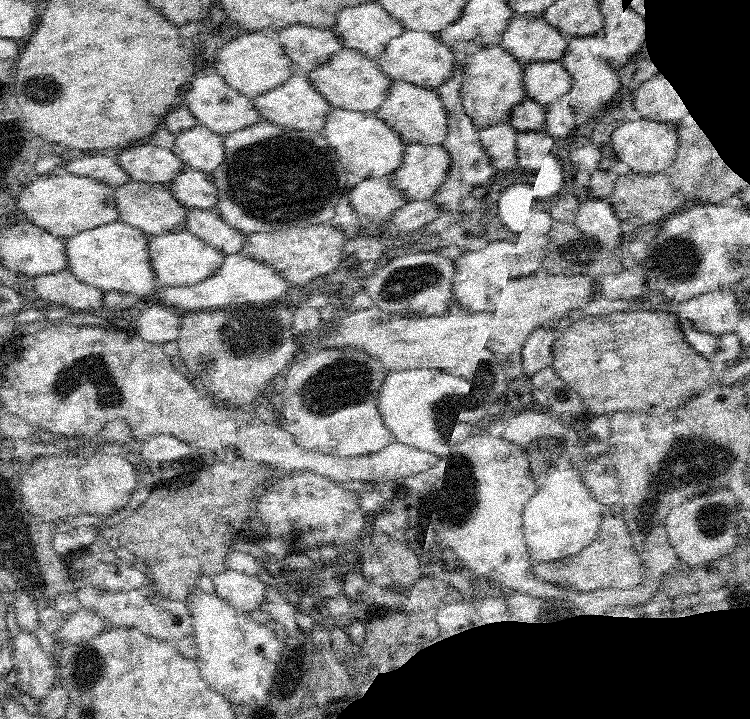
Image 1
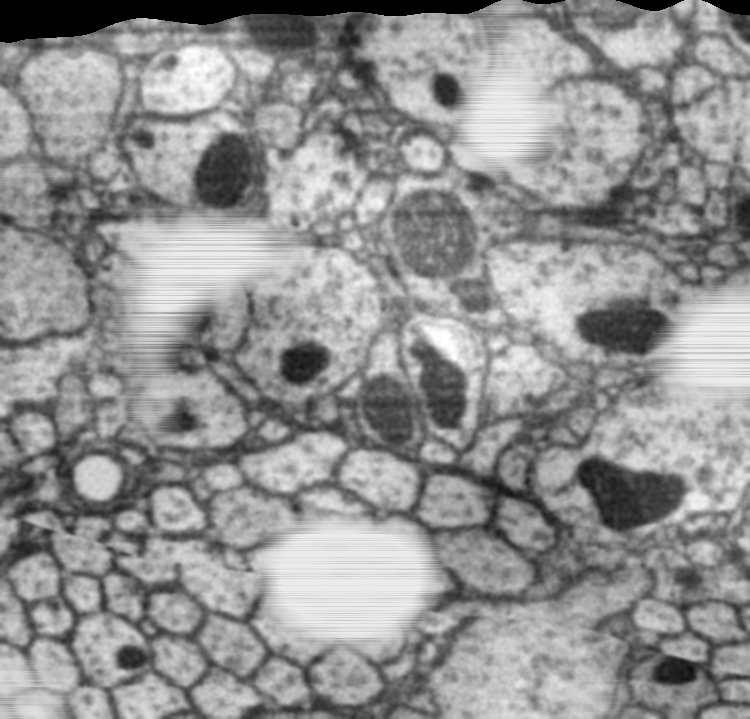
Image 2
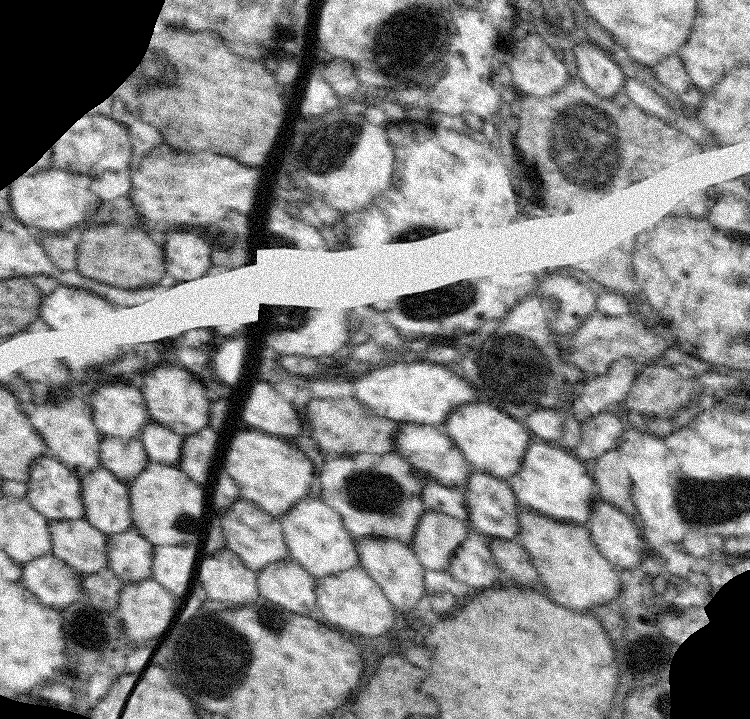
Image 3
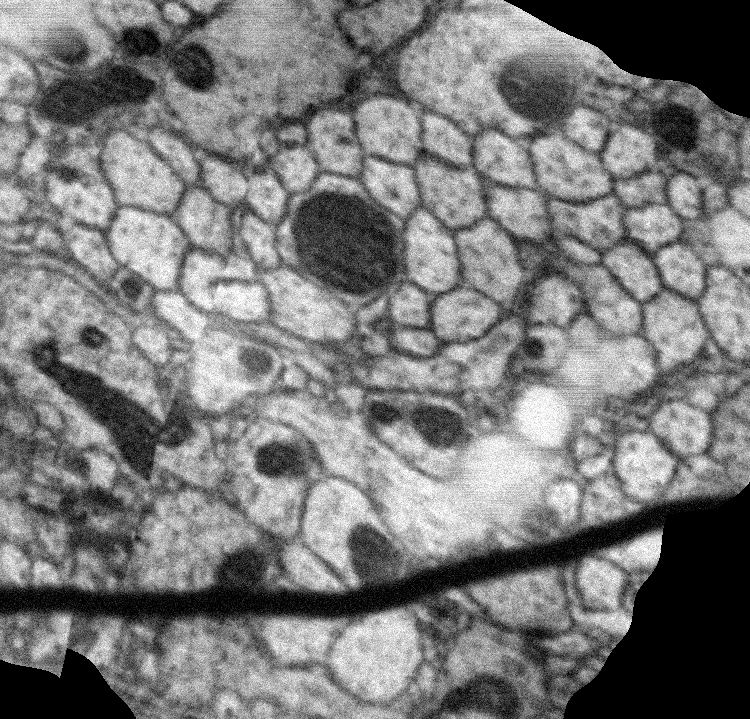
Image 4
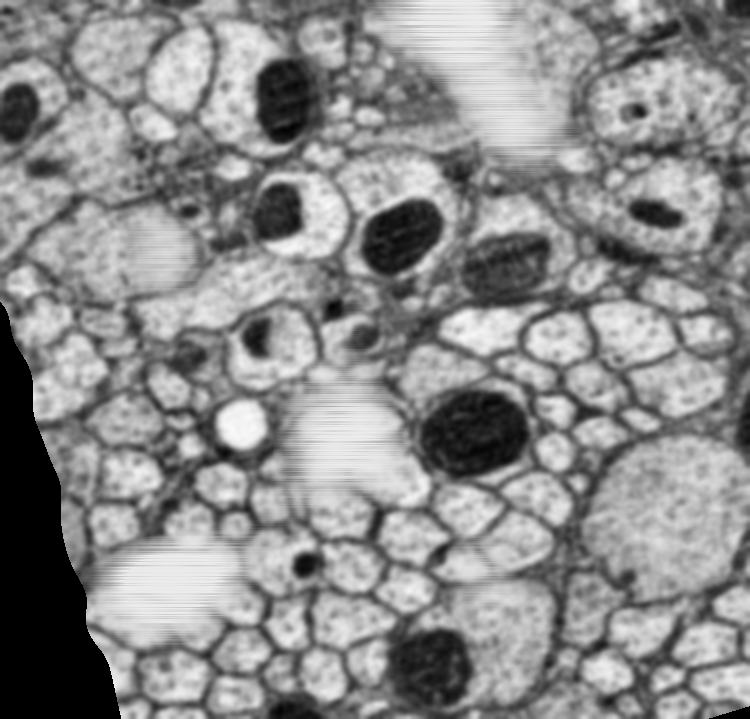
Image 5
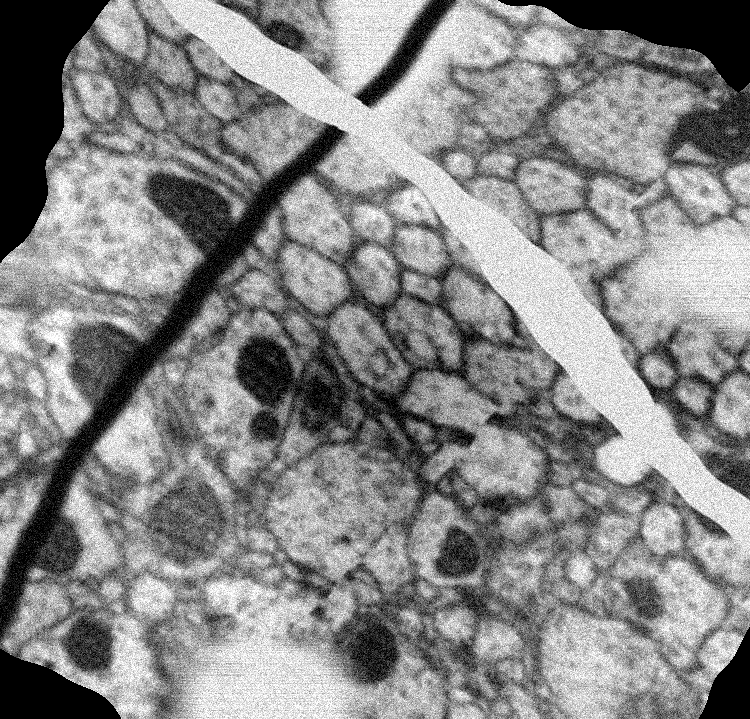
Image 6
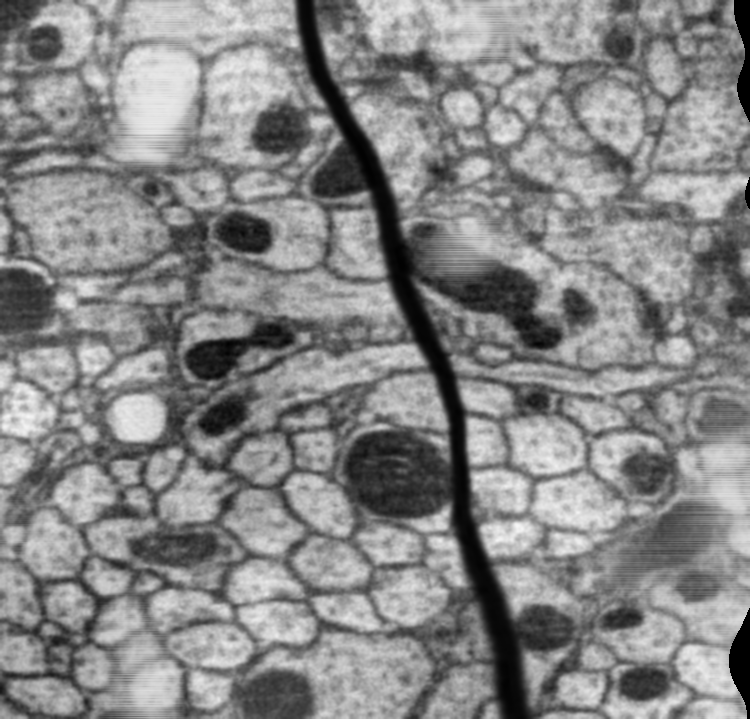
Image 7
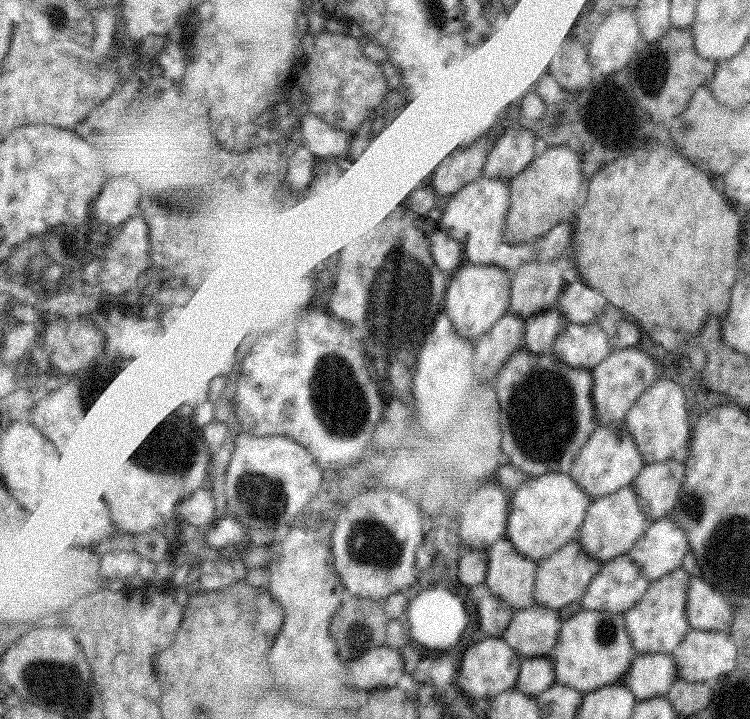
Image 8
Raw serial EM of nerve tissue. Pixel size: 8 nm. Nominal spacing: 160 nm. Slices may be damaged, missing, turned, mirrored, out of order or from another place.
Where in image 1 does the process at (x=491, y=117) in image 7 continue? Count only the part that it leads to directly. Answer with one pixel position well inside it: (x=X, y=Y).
(x=239, y=656)

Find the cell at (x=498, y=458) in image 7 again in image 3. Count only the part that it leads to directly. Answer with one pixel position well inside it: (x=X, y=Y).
(x=494, y=443)

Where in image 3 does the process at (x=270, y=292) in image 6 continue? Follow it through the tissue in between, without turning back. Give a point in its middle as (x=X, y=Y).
(x=594, y=397)

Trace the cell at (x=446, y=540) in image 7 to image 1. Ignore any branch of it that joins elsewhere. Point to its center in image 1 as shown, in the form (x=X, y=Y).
(x=215, y=107)

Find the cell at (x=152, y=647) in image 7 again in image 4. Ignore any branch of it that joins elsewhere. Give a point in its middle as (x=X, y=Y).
(x=648, y=187)

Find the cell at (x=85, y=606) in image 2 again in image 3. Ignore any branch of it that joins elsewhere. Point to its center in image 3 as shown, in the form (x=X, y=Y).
(x=164, y=446)

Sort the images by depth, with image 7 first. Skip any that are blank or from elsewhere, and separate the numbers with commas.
7, 4, 1, 5, 8, 3, 2, 6

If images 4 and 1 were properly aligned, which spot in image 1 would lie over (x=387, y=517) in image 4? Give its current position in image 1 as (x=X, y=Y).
(x=444, y=378)

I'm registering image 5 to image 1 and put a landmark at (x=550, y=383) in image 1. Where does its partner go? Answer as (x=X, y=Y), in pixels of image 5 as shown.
(x=205, y=216)

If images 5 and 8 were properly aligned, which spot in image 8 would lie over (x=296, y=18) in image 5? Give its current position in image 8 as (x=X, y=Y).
(x=48, y=354)

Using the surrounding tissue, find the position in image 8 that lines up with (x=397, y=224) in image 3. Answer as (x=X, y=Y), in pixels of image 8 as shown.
(x=325, y=431)

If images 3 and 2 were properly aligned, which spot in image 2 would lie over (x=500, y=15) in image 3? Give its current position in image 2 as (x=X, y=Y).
(x=333, y=146)

